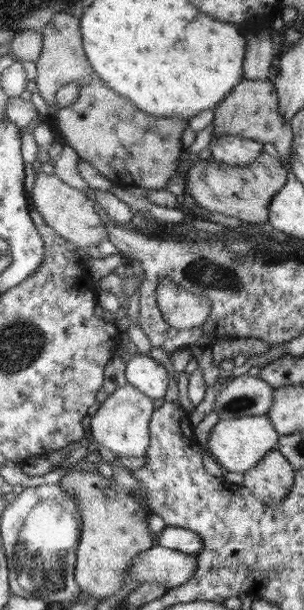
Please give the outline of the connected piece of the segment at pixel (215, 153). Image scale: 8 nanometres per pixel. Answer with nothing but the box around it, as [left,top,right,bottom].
[209,135,264,166]

